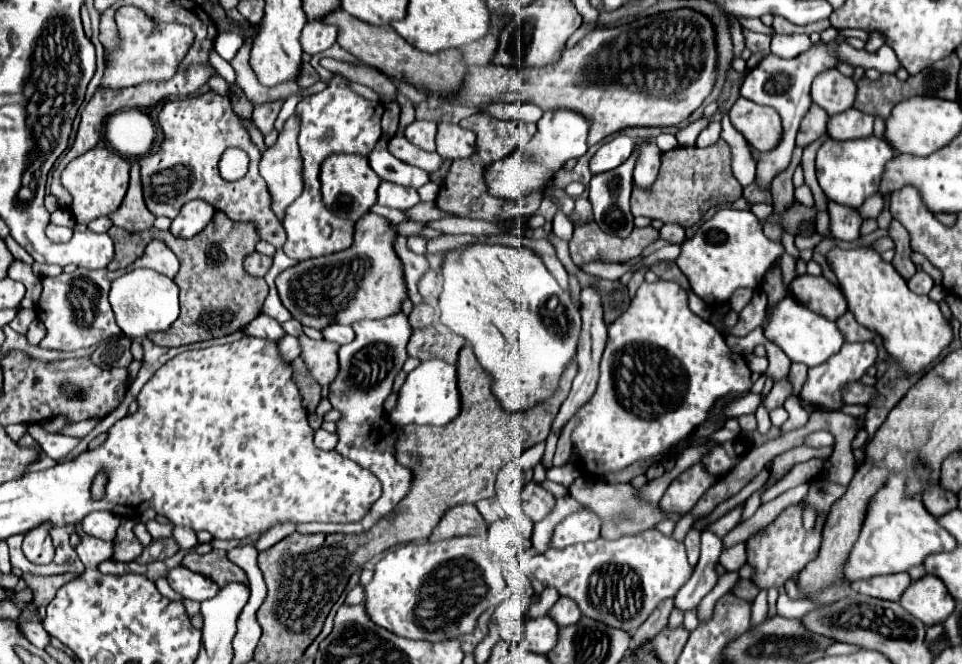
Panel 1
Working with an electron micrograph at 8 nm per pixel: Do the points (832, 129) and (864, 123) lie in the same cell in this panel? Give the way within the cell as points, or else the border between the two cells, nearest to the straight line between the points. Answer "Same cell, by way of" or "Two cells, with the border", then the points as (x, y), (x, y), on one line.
Same cell, by way of (851, 131)

